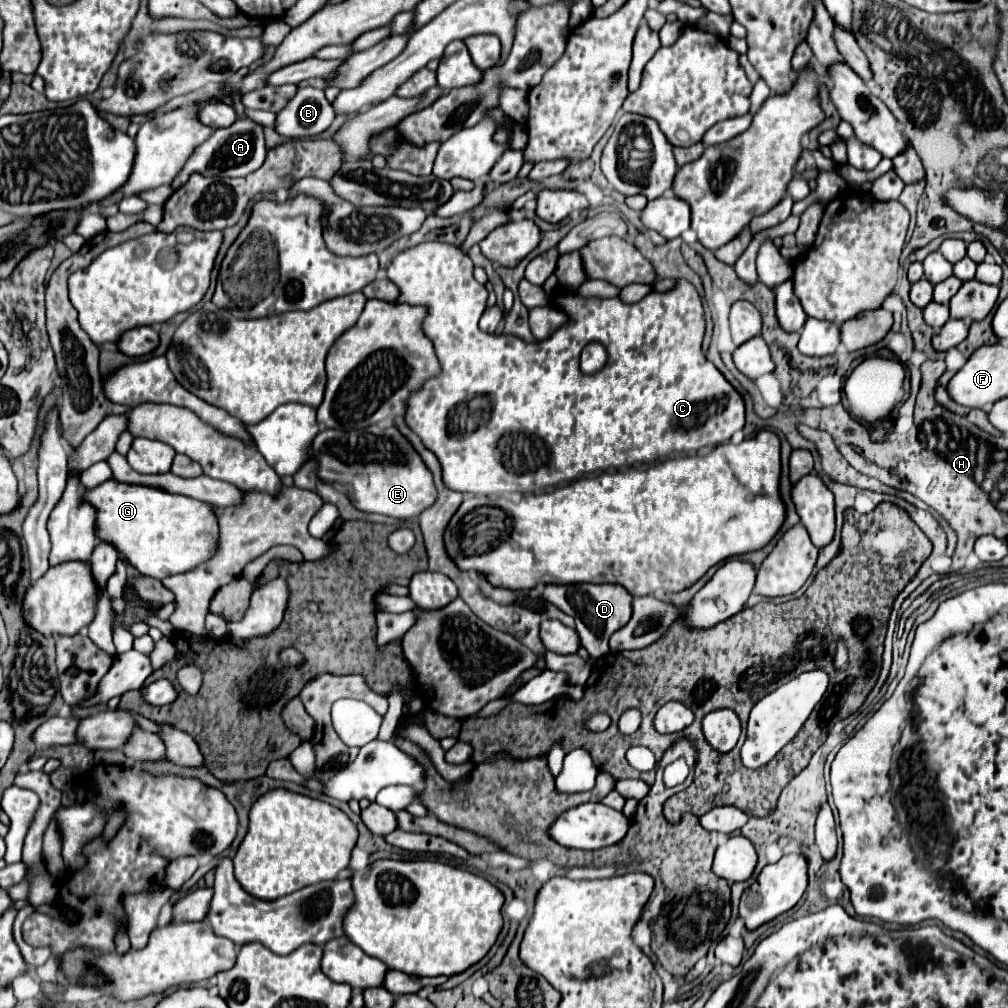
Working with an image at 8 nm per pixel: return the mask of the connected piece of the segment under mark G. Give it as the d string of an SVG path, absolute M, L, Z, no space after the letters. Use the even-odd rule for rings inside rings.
M114 478L106 480L94 490L88 490L84 500L88 500L98 510L96 528L98 528L100 538L106 542L112 542L116 550L124 556L124 560L132 562L144 576L164 580L174 574L184 574L204 564L204 560L208 560L208 554L212 556L212 552L216 552L216 542L218 542L218 532L220 532L216 510L206 502L192 500L190 496L164 492L162 488L156 488L156 486L124 484Z

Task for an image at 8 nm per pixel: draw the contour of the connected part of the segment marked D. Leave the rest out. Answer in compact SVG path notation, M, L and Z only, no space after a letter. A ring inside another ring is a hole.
M548 584L544 586L542 596L546 602L554 604L576 620L576 632L580 634L580 642L594 658L610 652L610 634L622 628L632 616L632 596L626 592L626 588L618 584Z

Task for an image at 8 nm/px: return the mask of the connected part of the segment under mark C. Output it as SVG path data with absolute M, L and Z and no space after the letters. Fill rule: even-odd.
M424 242L424 244L418 244L414 248L408 248L408 250L400 252L390 262L388 278L402 292L400 298L398 298L400 302L428 306L428 316L424 320L424 332L434 342L438 360L442 364L442 374L428 380L420 392L412 394L412 398L408 400L406 422L422 438L422 442L432 452L436 452L436 456L438 456L438 460L442 464L444 484L450 490L464 492L464 494L482 494L482 496L506 494L507 496L513 496L513 502L518 503L524 495L540 494L544 489L556 486L556 484L560 484L564 480L572 482L578 476L584 476L584 474L590 474L590 472L596 472L596 470L608 470L610 466L612 468L632 466L636 462L654 462L658 458L668 458L668 456L674 456L674 454L692 452L692 450L698 450L698 448L708 446L708 444L722 444L722 442L728 442L736 430L744 428L744 398L742 398L742 394L702 354L702 348L700 348L700 342L698 342L698 334L704 334L702 300L700 300L696 288L684 278L678 278L676 286L672 290L666 290L666 292L652 290L638 304L622 304L618 298L608 298L608 300L590 298L590 300L584 300L578 294L566 294L566 292L560 292L556 296L552 294L550 296L552 302L556 302L556 306L562 308L570 316L570 324L556 330L544 342L532 342L532 344L526 344L526 342L518 340L516 336L484 334L478 328L479 318L486 309L488 292L486 292L486 288L482 284L476 282L474 264L458 246L450 246L450 244L442 244L442 242ZM590 340L602 342L606 346L606 352L608 352L606 366L600 372L596 372L594 376L582 374L582 370L578 366L580 352Z

